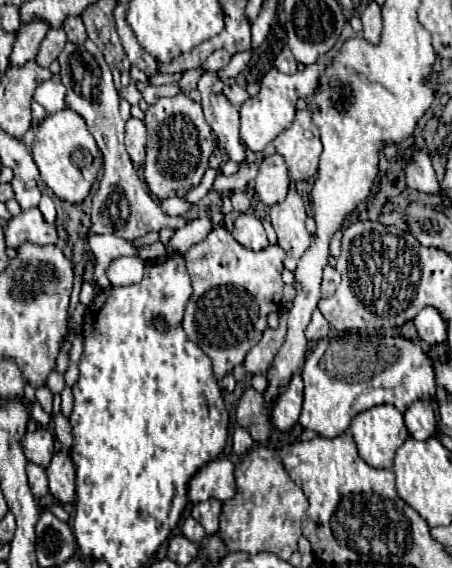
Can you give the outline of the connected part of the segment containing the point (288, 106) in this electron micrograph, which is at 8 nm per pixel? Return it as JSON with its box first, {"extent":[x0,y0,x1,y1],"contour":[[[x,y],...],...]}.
{"extent":[240,62,326,152],"contour":[[[314,62],[306,66],[302,72],[296,74],[282,74],[276,68],[272,68],[260,82],[260,92],[252,98],[246,100],[240,108],[240,138],[250,148],[252,152],[262,152],[282,130],[286,130],[296,114],[296,100],[298,98],[308,98],[318,92],[318,82],[322,78],[322,70],[326,70],[326,64]]]}

